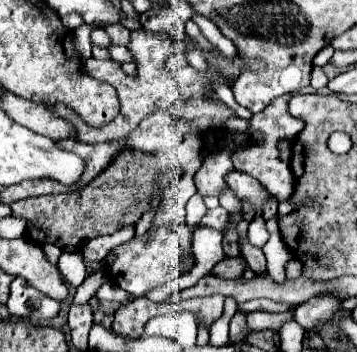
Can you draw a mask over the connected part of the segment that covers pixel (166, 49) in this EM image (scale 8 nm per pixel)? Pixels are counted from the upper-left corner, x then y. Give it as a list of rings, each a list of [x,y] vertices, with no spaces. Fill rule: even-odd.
[[[132,31],[132,41],[128,45],[128,49],[132,51],[136,65],[138,65],[138,77],[130,77],[124,71],[120,71],[120,67],[114,61],[100,61],[100,59],[86,59],[84,61],[84,71],[90,77],[96,77],[100,81],[112,83],[112,87],[118,93],[120,99],[120,113],[116,119],[112,119],[110,123],[102,125],[102,127],[92,127],[86,121],[82,121],[78,115],[67,108],[64,104],[46,105],[48,109],[54,109],[54,113],[58,113],[60,117],[66,117],[66,121],[74,121],[74,127],[78,129],[78,141],[82,143],[102,143],[102,141],[114,141],[118,137],[126,137],[126,133],[130,133],[130,129],[134,129],[134,125],[138,125],[138,121],[142,121],[144,117],[148,117],[150,111],[154,109],[170,109],[170,105],[178,99],[190,99],[190,97],[204,97],[204,93],[212,91],[212,83],[210,83],[210,75],[212,71],[218,67],[226,79],[226,85],[230,85],[230,81],[234,77],[240,75],[242,71],[242,59],[236,57],[234,61],[226,61],[220,53],[212,55],[210,51],[204,51],[208,63],[210,63],[210,71],[206,75],[200,75],[198,71],[194,71],[190,65],[184,67],[182,71],[168,71],[164,61],[168,55],[172,53],[184,53],[186,49],[178,47],[172,37],[168,33],[154,33],[154,31]]]

